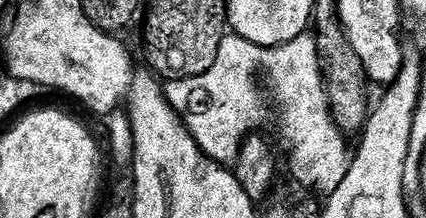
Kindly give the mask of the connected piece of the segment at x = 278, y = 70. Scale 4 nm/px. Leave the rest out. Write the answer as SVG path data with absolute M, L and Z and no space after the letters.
M305 32L291 41L283 45L276 45L274 49L264 49L262 45L251 43L247 39L236 35L227 35L222 39L221 46L219 47L219 55L215 55L215 63L211 63L211 67L203 75L198 77L188 77L185 81L165 81L163 85L163 92L169 106L175 110L176 113L184 115L183 120L185 126L191 131L191 135L195 139L195 143L212 161L217 161L219 164L226 167L234 165L239 157L239 147L245 138L250 133L254 132L265 121L265 97L261 94L261 85L257 82L257 76L261 72L265 72L265 81L269 84L269 89L273 92L273 101L277 104L277 125L281 128L281 137L285 140L285 145L289 148L289 165L293 168L293 177L305 189L314 189L317 193L328 195L335 191L335 187L339 187L339 183L343 183L343 175L347 175L349 170L349 163L351 160L350 154L345 154L345 141L347 141L346 134L342 133L341 128L335 124L332 115L329 114L329 96L325 93L325 79L321 76L321 61L317 57L317 39L312 32Z

